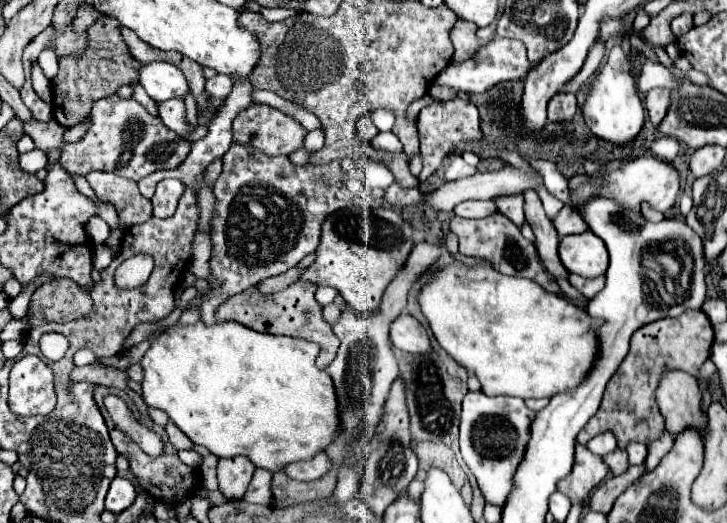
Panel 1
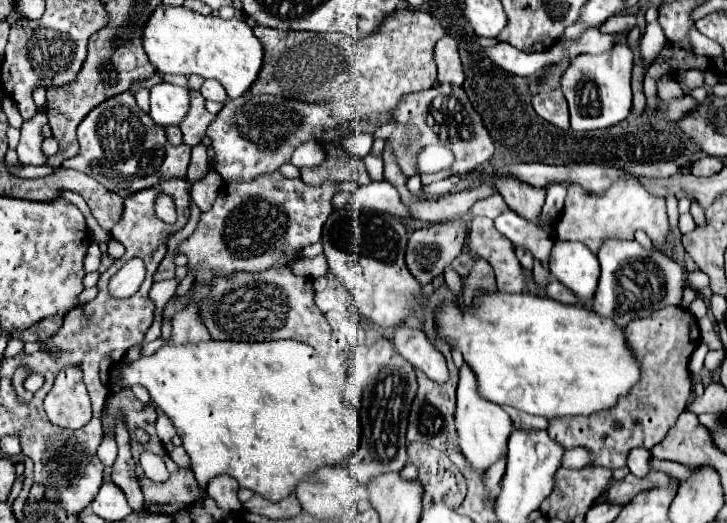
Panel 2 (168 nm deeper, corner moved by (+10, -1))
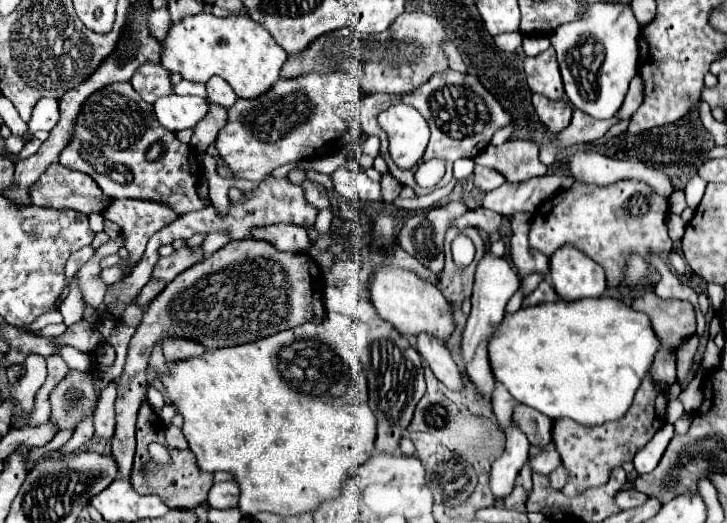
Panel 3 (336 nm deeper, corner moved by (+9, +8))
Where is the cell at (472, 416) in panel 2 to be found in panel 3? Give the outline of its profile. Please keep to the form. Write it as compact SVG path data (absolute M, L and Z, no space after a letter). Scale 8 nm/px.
M485 251L483 259L477 263L475 271L475 283L473 283L473 295L471 295L471 305L473 311L467 319L467 327L463 333L463 343L461 343L461 355L467 367L469 379L481 389L485 397L491 397L493 393L493 373L487 357L487 343L497 327L497 323L503 319L505 305L511 299L511 295L519 289L519 277L511 269L511 265L503 257L495 257L491 251Z

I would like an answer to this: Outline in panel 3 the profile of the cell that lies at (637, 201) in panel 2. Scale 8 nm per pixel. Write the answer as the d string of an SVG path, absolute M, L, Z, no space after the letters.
M621 181L621 183L611 183L609 187L585 187L585 183L573 183L571 189L565 189L557 193L547 205L541 205L537 213L533 215L531 221L531 231L529 231L529 247L541 251L543 255L551 257L559 247L563 245L575 245L579 251L583 251L589 259L599 263L605 269L607 283L609 287L617 289L627 283L625 271L627 271L627 261L629 255L641 255L643 261L649 267L649 273L645 275L645 281L649 285L657 285L661 279L655 265L649 261L651 255L661 255L671 251L671 239L667 235L667 211L669 211L669 201L661 195L657 195L649 185L637 183L637 181Z

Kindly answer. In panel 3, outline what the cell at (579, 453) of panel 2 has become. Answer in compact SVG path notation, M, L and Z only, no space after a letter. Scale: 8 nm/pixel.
M557 451L553 453L537 453L533 457L529 457L529 469L531 473L539 473L539 475L549 475L553 469L557 469L561 465L561 457Z

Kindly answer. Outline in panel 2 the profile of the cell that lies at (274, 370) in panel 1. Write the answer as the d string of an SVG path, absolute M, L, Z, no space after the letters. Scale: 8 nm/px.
M206 340L200 344L164 344L152 356L142 356L128 366L120 364L120 370L120 388L134 384L144 386L154 406L172 420L184 450L192 458L192 472L202 486L218 474L230 474L240 486L278 502L292 494L294 486L314 468L350 458L360 442L358 418L342 400L344 380L330 376L316 350L298 340Z

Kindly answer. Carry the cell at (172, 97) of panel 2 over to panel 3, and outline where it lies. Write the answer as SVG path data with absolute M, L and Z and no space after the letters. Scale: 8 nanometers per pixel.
M167 95L155 101L155 115L159 123L173 131L179 133L183 129L193 129L209 111L209 101L203 97L195 95Z

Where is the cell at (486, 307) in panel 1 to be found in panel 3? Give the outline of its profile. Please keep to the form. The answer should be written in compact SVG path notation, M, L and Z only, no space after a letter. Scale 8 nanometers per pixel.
M613 297L579 299L571 303L555 301L519 309L497 325L489 341L489 361L493 375L519 403L541 411L549 419L569 417L585 427L609 423L625 415L657 351L659 339L653 335L649 317L645 313L633 311L633 307Z

